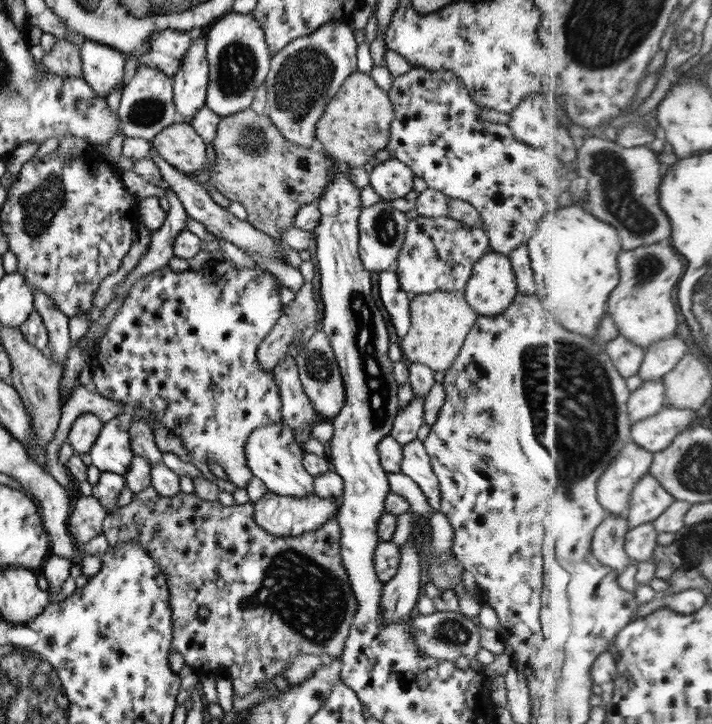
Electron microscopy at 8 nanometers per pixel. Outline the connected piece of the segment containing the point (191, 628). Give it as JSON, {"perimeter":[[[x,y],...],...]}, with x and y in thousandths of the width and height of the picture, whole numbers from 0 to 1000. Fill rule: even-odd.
{"perimeter":[[[211,670],[208,674],[204,674],[202,677],[198,677],[197,680],[192,680],[188,684],[188,688],[185,689],[185,693],[181,693],[177,699],[169,700],[167,703],[163,703],[160,709],[152,707],[149,711],[149,715],[145,721],[145,739],[150,743],[153,754],[163,754],[164,751],[169,751],[171,749],[181,749],[181,746],[187,746],[187,749],[195,749],[202,760],[206,760],[206,764],[212,767],[213,771],[218,772],[218,775],[222,778],[222,782],[226,785],[228,790],[230,791],[230,796],[235,798],[235,811],[237,815],[237,825],[239,825],[239,837],[240,837],[240,860],[243,862],[243,883],[240,884],[240,894],[247,898],[247,901],[253,901],[256,903],[256,909],[258,909],[261,917],[267,917],[267,920],[292,920],[295,925],[301,925],[301,923],[317,923],[319,928],[323,928],[323,934],[326,934],[324,941],[327,942],[327,950],[329,957],[331,961],[346,961],[346,959],[351,959],[351,956],[357,956],[358,950],[367,945],[367,942],[383,942],[385,936],[390,932],[400,931],[402,921],[412,914],[414,906],[420,906],[421,903],[438,903],[444,906],[455,905],[461,910],[466,909],[476,909],[480,906],[485,887],[489,884],[489,877],[496,860],[497,849],[500,849],[501,843],[501,829],[499,825],[499,820],[496,819],[492,802],[489,801],[487,787],[485,786],[478,761],[478,744],[479,744],[479,732],[478,725],[473,717],[473,711],[476,710],[472,707],[472,711],[468,714],[463,714],[455,724],[444,732],[424,736],[421,740],[416,742],[389,742],[382,738],[376,738],[369,729],[365,729],[357,721],[355,717],[355,707],[357,700],[354,693],[346,693],[343,696],[331,696],[316,699],[308,695],[308,692],[289,692],[285,688],[281,688],[279,685],[275,685],[271,680],[270,681],[258,681],[256,678],[250,680],[250,682],[246,682],[242,686],[230,686],[225,685],[219,675]],[[284,837],[289,837],[291,841],[295,843],[295,851],[289,854],[289,856],[278,854],[278,843],[284,840]]]}

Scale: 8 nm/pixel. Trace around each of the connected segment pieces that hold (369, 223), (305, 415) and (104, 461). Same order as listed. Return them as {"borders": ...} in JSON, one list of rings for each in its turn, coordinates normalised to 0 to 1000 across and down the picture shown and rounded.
{"borders":[[[[542,278],[507,289],[504,298],[504,355],[514,373],[532,376],[555,370],[559,352],[565,345],[565,338],[572,319],[570,294],[551,285],[545,285]]],[[[402,492],[399,499],[390,500],[382,517],[392,536],[395,580],[399,586],[413,594],[449,580],[444,566],[438,564],[438,555],[427,544],[414,494]]],[[[180,565],[174,572],[145,584],[140,599],[126,620],[126,638],[142,652],[176,657],[190,631],[184,620],[181,591],[188,572]]]]}

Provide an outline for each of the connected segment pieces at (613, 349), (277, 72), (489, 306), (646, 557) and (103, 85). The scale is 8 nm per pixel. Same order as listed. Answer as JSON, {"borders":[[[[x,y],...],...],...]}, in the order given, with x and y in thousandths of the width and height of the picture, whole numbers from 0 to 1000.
{"borders":[[[[872,463],[862,472],[853,475],[853,486],[860,492],[871,515],[881,523],[900,517],[910,482]]],[[[463,30],[438,47],[414,52],[393,72],[381,76],[375,119],[375,159],[379,169],[410,199],[437,204],[444,171],[458,145],[483,112],[501,98],[501,64],[497,41],[483,32]]],[[[687,345],[664,367],[653,395],[653,413],[671,435],[702,435],[729,405],[718,359]]],[[[916,721],[886,731],[881,740],[879,760],[895,775],[916,775],[926,758],[926,732]]],[[[121,54],[111,65],[117,108],[140,133],[149,134],[163,120],[170,124],[177,113],[174,75],[156,65]]]]}

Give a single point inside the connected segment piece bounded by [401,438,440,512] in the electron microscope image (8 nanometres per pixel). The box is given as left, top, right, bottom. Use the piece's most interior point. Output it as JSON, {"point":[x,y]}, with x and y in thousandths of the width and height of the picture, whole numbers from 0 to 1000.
{"point":[583,640]}

